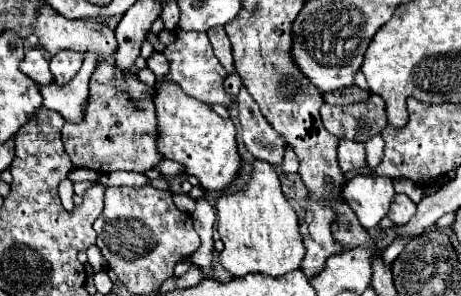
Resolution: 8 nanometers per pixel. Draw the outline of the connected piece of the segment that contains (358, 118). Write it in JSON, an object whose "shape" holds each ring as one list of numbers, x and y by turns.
{"shape":[[371,94,367,102,351,106,321,106,321,120,329,134,353,142,367,142,387,126,385,102]]}

